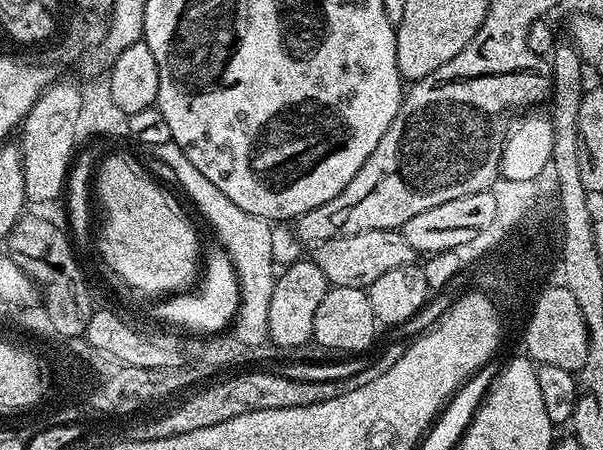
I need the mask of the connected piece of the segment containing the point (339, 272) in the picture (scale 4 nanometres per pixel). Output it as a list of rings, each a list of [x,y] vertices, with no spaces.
[[[376,228],[363,234],[340,236],[334,240],[324,240],[316,245],[311,259],[321,268],[321,273],[327,277],[330,285],[335,288],[351,286],[352,288],[368,289],[387,270],[395,270],[395,266],[407,266],[414,263],[413,247],[403,238],[400,230],[391,228]]]

